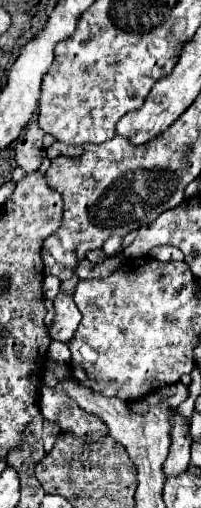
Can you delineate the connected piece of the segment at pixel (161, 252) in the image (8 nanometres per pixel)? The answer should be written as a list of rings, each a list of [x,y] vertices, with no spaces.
[[[173,246],[156,247],[149,252],[150,255],[152,258],[156,258],[156,260],[162,262],[184,261],[182,252]]]

